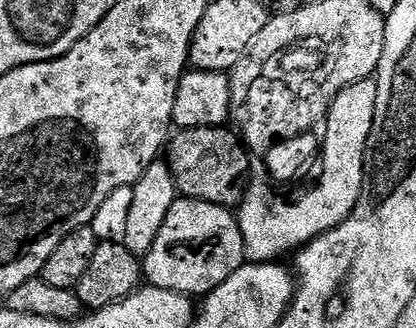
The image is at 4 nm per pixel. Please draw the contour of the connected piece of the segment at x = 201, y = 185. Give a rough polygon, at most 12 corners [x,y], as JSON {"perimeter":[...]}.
{"perimeter":[[221,126],[178,130],[168,165],[183,198],[237,207],[247,147]]}

